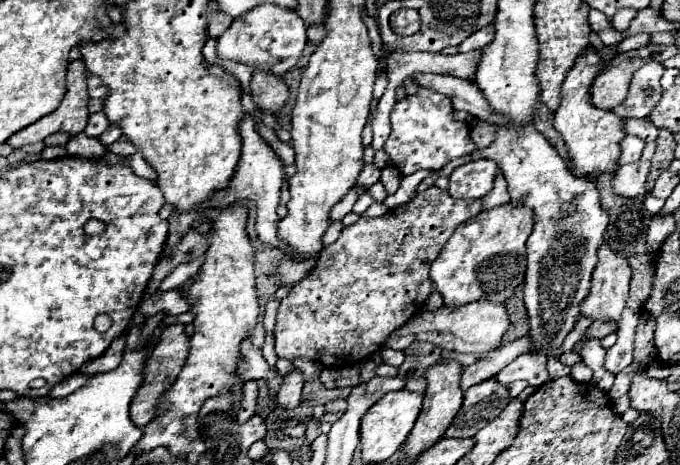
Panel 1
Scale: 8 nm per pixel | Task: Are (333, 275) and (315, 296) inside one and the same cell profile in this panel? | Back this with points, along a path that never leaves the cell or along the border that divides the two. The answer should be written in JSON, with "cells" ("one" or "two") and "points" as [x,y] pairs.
{"cells":"one","points":[[325,292],[315,292]]}

